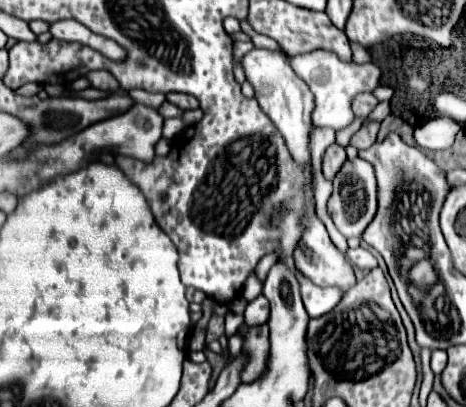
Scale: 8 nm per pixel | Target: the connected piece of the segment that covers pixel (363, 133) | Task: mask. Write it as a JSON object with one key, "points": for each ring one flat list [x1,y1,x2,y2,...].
{"points":[[365,122,351,138,351,146,355,146,357,150,361,148,369,148,375,138,377,138,377,132,379,132,379,122]]}

